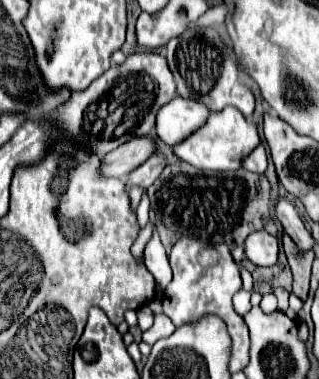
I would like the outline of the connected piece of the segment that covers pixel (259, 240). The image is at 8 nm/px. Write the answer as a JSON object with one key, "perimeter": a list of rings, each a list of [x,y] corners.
{"perimeter":[[[255,231],[245,239],[245,257],[253,265],[269,267],[275,265],[279,253],[279,243],[275,235],[269,235],[267,231]]]}

